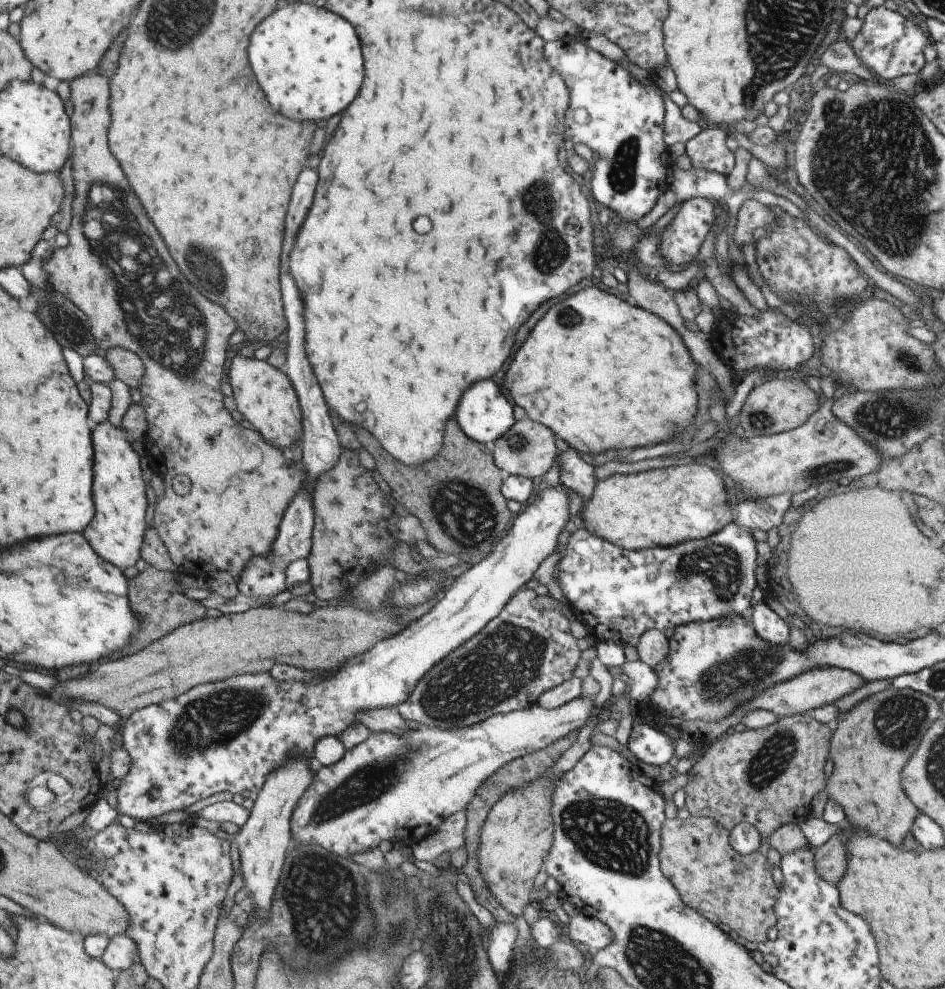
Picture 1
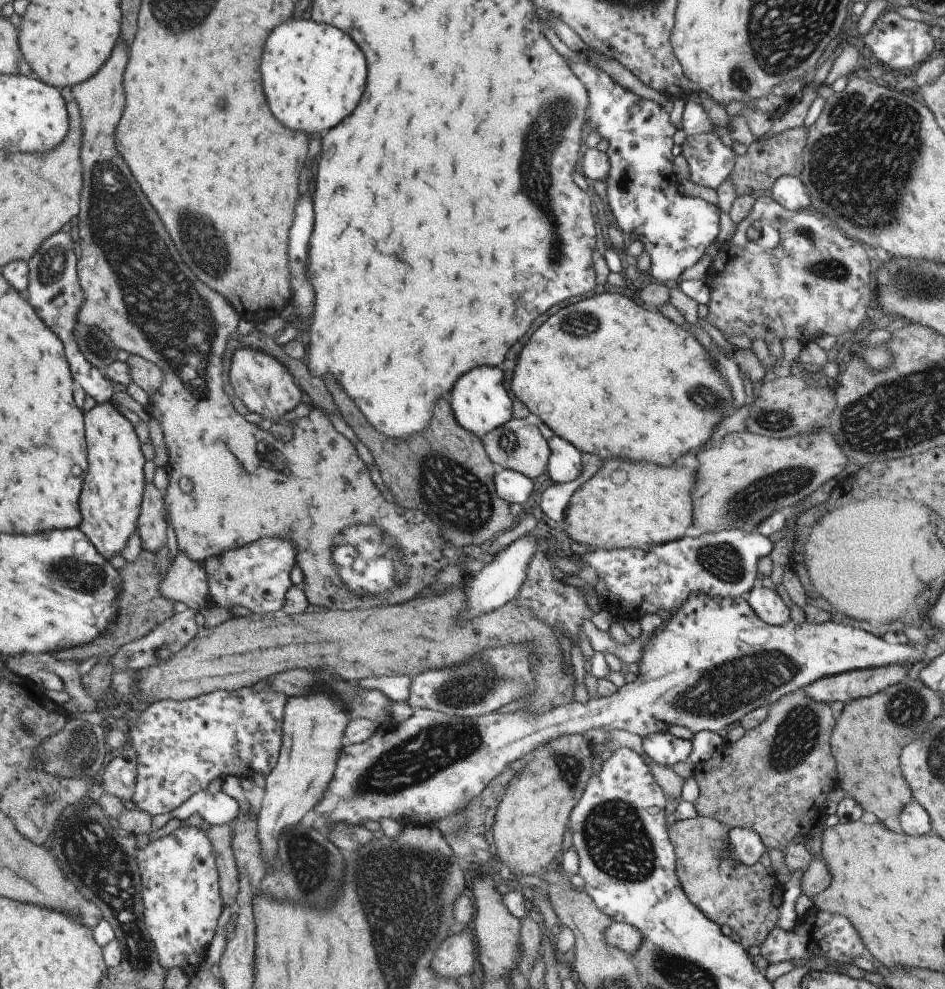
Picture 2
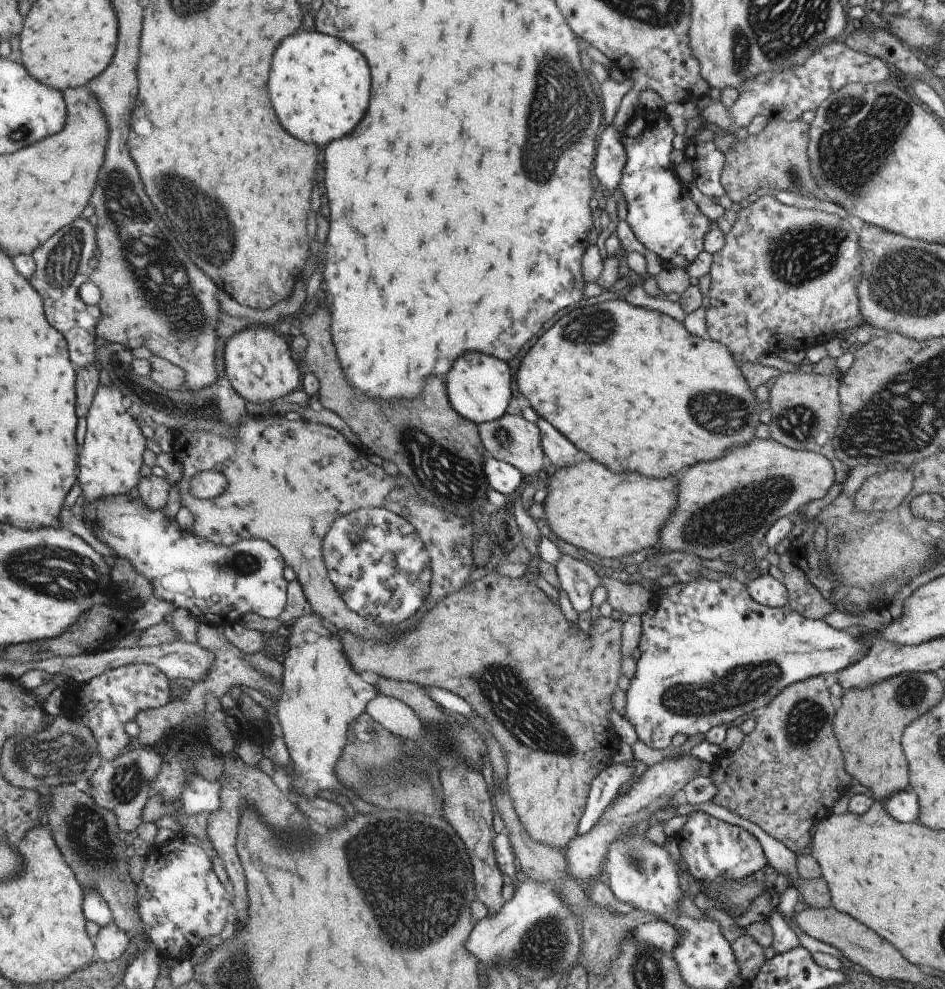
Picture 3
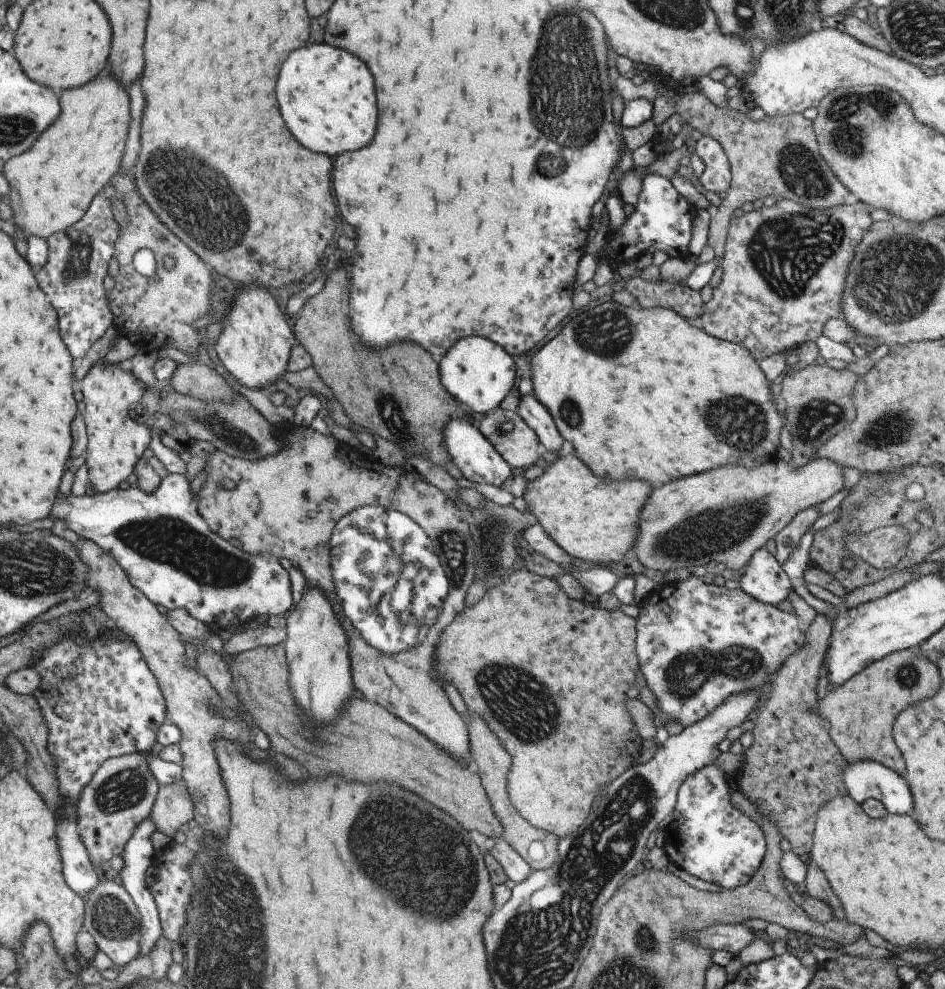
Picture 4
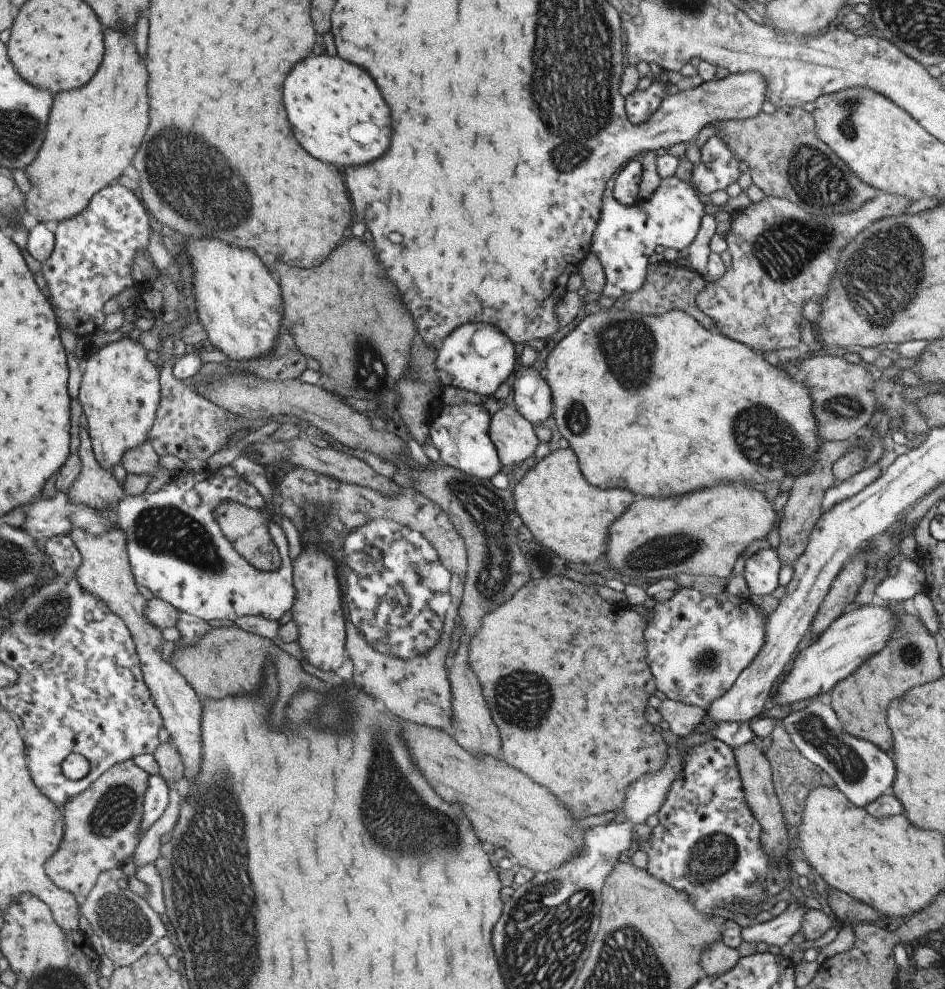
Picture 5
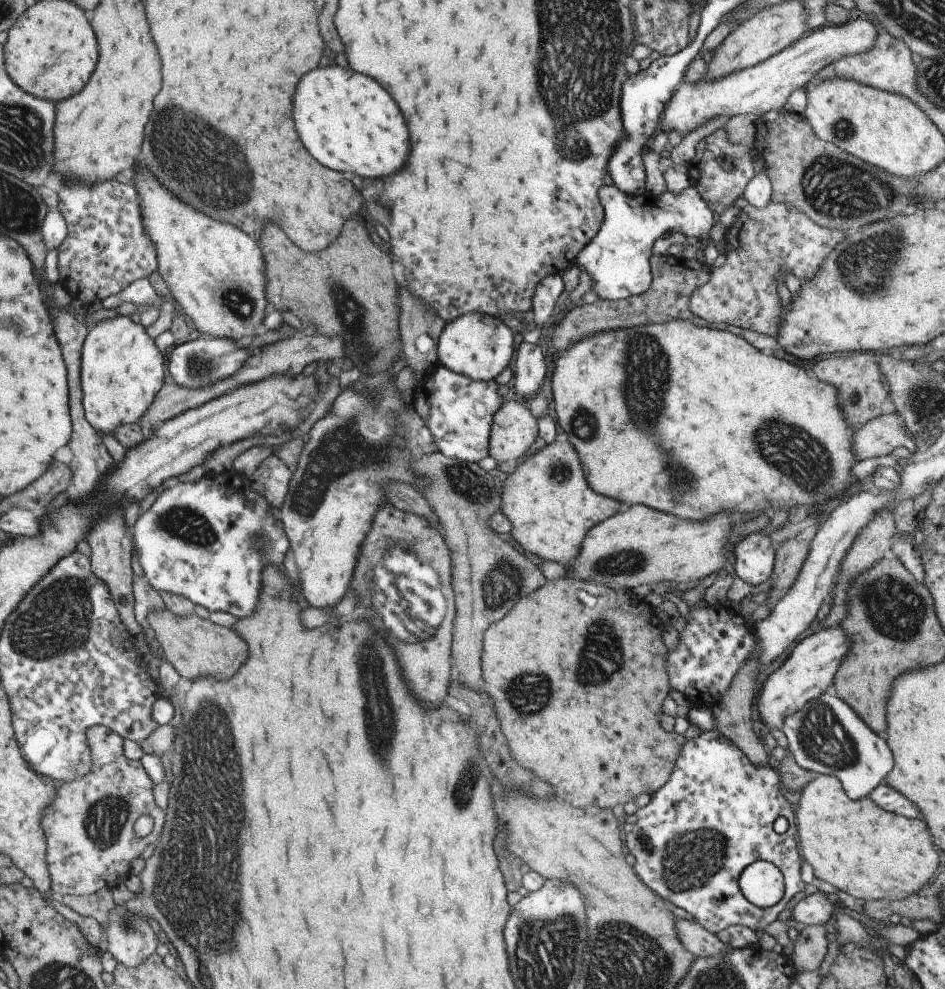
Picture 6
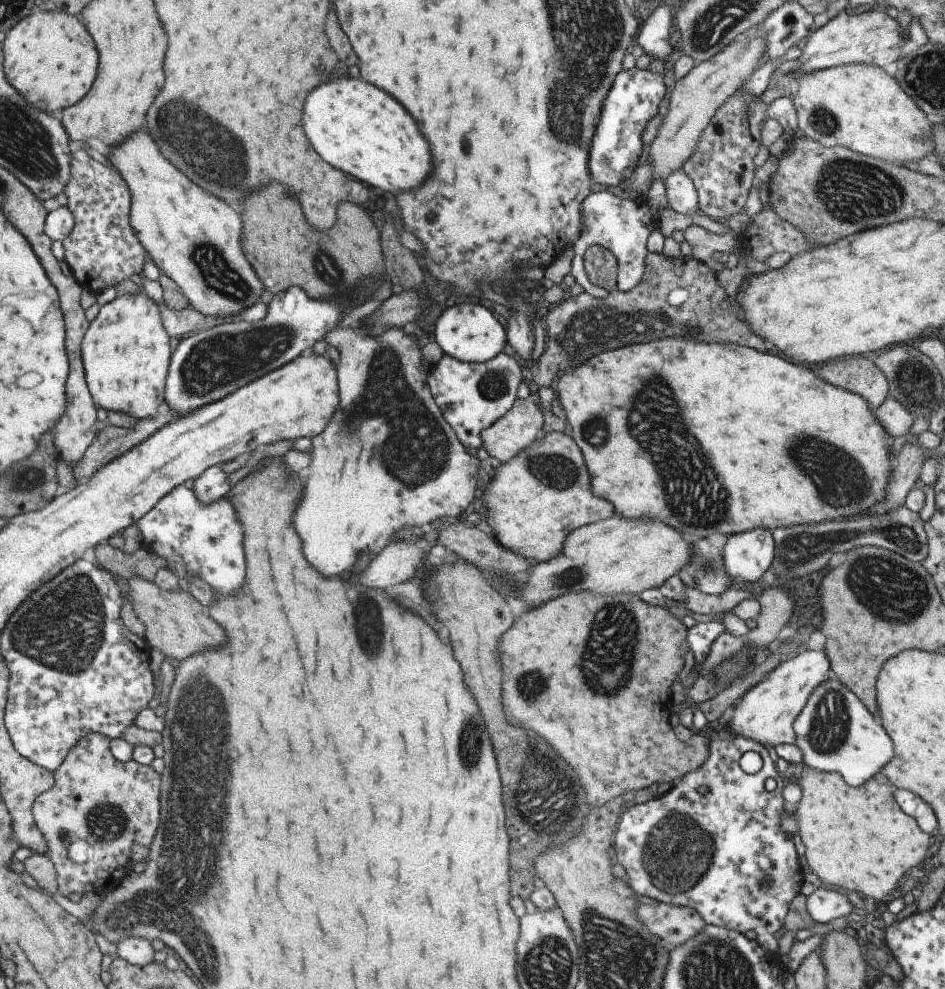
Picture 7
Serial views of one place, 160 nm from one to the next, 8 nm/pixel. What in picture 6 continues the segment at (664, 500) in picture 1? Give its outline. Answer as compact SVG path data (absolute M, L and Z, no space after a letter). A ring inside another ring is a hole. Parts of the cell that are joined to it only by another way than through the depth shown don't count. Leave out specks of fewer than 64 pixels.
M553 441L511 467L499 489L499 511L511 524L511 538L543 561L561 565L571 562L578 555L585 531L624 508L611 498L595 494L585 484L577 464L579 460L569 442Z

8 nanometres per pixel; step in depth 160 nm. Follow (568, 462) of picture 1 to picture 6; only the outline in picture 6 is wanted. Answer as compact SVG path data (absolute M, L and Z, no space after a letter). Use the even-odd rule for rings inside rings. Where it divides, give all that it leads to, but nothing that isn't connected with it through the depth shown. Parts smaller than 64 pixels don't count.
M521 341L515 350L515 360L513 360L513 386L516 393L522 398L540 396L539 392L545 365L541 349L536 343Z

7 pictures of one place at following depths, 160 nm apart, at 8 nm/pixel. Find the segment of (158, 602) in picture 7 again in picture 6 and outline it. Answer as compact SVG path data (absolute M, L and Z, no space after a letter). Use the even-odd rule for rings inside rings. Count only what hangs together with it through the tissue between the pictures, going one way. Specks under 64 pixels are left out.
M157 609L147 618L155 632L164 654L165 663L168 663L178 676L183 676L193 682L197 677L213 675L219 678L233 676L233 656L235 656L235 672L243 666L247 656L247 644L241 636L237 636L231 627L223 627L200 618L196 613L190 615L176 615L169 609Z

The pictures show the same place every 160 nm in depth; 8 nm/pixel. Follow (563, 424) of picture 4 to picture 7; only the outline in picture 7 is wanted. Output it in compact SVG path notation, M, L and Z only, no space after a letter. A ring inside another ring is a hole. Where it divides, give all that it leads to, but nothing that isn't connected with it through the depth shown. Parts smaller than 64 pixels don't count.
M667 337L602 352L571 373L562 375L555 388L558 393L557 399L563 409L561 414L565 420L569 418L571 424L571 438L583 454L591 478L591 492L597 498L607 500L613 507L613 512L623 518L654 519L675 529L689 542L703 539L716 532L730 535L751 529L772 531L779 527L854 517L872 510L886 495L888 478L892 474L890 461L893 457L889 455L889 450L893 439L877 420L866 400L852 392L825 384L819 378L815 378L811 370L803 366L795 368L791 362L771 354L759 354L756 350L731 343L700 343L686 338Z

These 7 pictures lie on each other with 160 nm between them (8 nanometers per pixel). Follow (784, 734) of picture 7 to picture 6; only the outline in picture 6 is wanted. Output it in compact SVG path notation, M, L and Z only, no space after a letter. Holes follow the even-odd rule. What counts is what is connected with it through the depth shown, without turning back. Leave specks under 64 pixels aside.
M838 626L823 628L801 637L784 663L767 675L757 692L755 706L765 726L763 730L767 733L770 730L782 730L785 717L797 712L808 700L813 700L828 690L841 659L851 645Z

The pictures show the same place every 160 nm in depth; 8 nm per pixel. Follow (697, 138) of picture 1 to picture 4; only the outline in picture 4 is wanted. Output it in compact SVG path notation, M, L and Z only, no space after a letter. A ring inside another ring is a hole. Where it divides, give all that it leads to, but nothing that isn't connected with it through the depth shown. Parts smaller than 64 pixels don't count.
M702 136L696 146L696 153L703 163L698 180L707 190L723 192L730 185L730 166L721 145L711 137Z

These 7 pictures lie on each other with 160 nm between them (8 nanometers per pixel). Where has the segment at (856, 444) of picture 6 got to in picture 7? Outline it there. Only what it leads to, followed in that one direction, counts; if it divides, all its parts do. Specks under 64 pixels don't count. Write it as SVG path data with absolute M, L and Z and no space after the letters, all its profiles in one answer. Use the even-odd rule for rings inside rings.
M887 396L873 411L877 420L887 431L891 439L904 435L913 424L914 414L908 411L896 398Z

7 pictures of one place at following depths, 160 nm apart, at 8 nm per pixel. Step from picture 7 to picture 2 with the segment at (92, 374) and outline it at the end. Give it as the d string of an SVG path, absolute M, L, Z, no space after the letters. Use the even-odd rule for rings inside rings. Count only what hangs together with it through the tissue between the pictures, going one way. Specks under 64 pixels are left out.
M113 402L97 403L85 412L89 472L80 498L80 529L107 559L121 554L129 536L138 529L146 491L145 454L136 426Z

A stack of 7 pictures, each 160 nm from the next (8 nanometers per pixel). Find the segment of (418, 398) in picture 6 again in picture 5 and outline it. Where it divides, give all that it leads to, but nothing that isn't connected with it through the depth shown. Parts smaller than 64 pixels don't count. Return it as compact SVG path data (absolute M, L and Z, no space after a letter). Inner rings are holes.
M439 401L431 412L430 427L426 430L431 443L439 453L440 460L477 478L489 479L501 471L497 451L489 438L489 412L478 404L462 402L442 405Z

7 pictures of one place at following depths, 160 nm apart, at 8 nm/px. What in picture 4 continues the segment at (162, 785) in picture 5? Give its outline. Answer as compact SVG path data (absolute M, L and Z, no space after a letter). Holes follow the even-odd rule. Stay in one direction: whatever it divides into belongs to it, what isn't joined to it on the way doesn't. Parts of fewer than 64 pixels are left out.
M151 815L137 826L122 854L124 867L117 875L120 881L125 885L125 888L129 891L129 894L133 897L135 904L137 904L142 914L141 924L144 938L142 939L142 954L140 956L149 954L149 952L153 950L153 946L157 944L157 940L161 938L161 934L164 934L155 897L150 887L147 886L147 876L154 868L157 858L157 852L154 847L154 842L152 841L157 831L159 831L157 823L151 818Z

